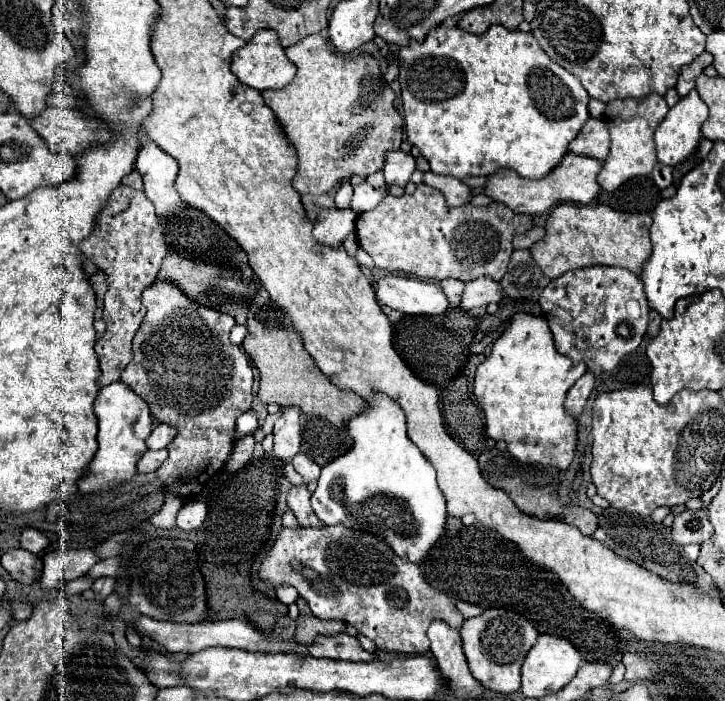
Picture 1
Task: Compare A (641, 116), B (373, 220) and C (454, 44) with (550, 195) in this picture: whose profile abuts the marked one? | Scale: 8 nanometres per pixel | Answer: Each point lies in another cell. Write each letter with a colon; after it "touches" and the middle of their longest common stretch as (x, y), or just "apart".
A: touches (597, 175)
B: touches (511, 209)
C: touches (525, 177)

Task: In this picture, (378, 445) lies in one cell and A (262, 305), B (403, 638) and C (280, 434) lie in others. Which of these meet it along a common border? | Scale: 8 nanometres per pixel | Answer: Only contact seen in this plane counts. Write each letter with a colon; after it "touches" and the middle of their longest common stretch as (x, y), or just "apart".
A: touches (347, 434)
B: touches (381, 540)
C: apart

